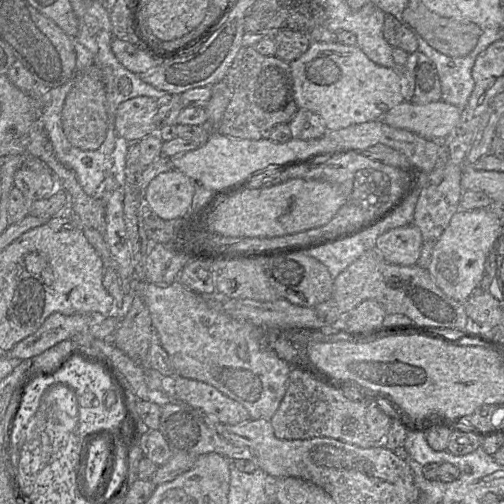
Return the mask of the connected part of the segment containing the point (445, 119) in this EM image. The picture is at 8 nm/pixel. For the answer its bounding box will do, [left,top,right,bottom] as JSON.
[378,100,462,140]

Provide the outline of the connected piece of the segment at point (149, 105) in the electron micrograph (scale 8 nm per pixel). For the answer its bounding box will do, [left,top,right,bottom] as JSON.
[115,96,160,142]

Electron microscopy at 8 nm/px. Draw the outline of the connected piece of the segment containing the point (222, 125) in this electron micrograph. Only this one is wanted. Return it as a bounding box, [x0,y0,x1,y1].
[210,47,299,139]

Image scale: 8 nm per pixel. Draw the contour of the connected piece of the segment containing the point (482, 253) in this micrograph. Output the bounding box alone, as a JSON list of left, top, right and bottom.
[428,208,502,303]

